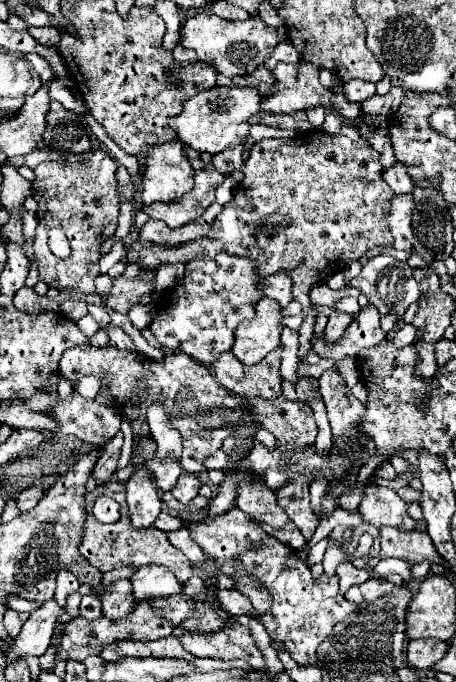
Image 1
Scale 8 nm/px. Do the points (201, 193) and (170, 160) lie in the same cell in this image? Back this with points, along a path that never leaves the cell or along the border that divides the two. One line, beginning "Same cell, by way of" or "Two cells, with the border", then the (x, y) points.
Two cells, with the border (143, 205), (149, 206), (156, 202), (177, 202), (184, 194), (192, 190), (195, 171)

